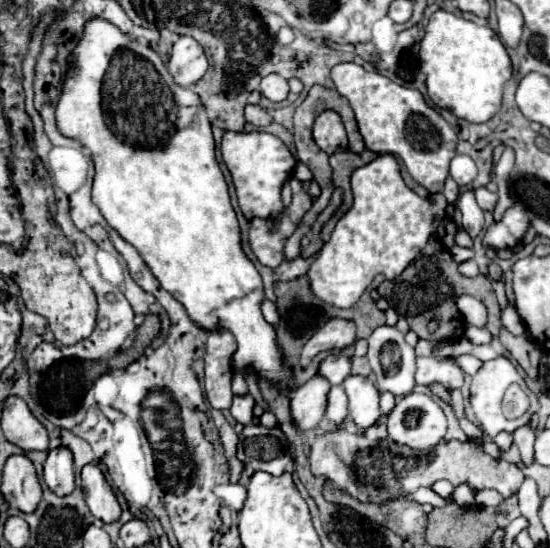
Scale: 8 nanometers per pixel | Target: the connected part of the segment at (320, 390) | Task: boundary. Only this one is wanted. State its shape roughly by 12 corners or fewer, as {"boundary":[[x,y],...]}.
{"boundary":[[315,374],[291,396],[299,428],[323,424],[329,380]]}

